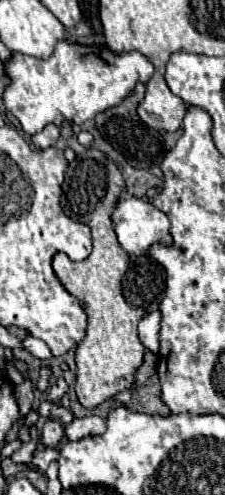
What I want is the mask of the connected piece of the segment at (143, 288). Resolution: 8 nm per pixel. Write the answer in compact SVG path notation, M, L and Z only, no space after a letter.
M86 148L80 156L76 156L74 162L68 164L66 178L64 178L64 184L62 184L62 210L66 214L74 212L70 216L74 216L76 220L90 226L90 232L92 232L92 254L86 260L72 262L66 254L56 254L54 260L52 260L54 274L58 276L62 286L74 298L78 298L78 302L82 304L82 308L84 308L84 312L88 316L86 336L78 344L76 356L74 356L76 366L78 366L78 372L76 372L76 396L78 396L78 402L88 410L96 408L106 398L112 398L118 392L132 388L134 374L140 368L142 358L144 358L144 346L138 340L138 322L144 318L144 314L150 314L150 312L158 310L160 298L164 296L164 290L158 288L158 284L156 284L156 282L160 282L160 276L156 276L156 274L164 272L162 266L156 260L152 260L150 256L130 258L130 254L126 254L122 250L122 246L118 244L118 240L116 240L110 214L112 214L122 190L124 190L124 178L120 174L120 170L116 168L116 164L104 152L100 152L96 148Z

